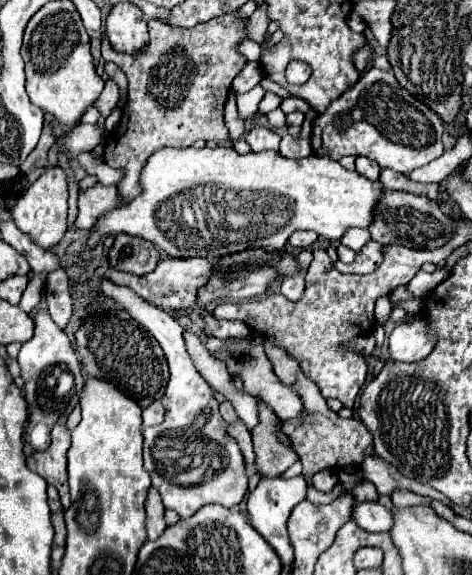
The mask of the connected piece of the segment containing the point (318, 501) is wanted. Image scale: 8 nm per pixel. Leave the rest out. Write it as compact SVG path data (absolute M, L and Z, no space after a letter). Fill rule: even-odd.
M305 478L307 481L307 494L306 494L306 500L310 501L311 503L315 505L324 505L331 503L334 501L340 494L341 494L341 488L340 483L338 483L334 490L330 493L322 493L318 492L311 483L311 480L308 478Z

